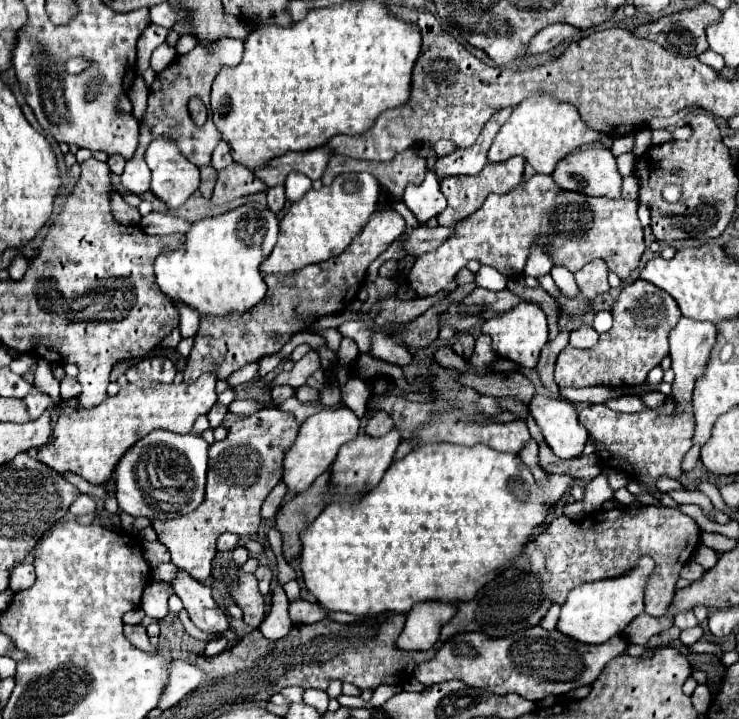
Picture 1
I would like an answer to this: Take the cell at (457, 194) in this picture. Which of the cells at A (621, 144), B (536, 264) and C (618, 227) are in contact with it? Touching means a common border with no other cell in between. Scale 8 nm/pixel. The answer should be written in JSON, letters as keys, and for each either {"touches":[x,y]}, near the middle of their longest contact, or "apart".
{"A":"apart","B":"apart","C":{"touches":[487,197]}}

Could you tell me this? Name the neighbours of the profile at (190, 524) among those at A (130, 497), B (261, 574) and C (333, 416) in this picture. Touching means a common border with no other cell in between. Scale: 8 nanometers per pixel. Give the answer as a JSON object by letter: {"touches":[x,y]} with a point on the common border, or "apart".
{"A":{"touches":[203,495]},"B":"apart","C":{"touches":[286,452]}}

